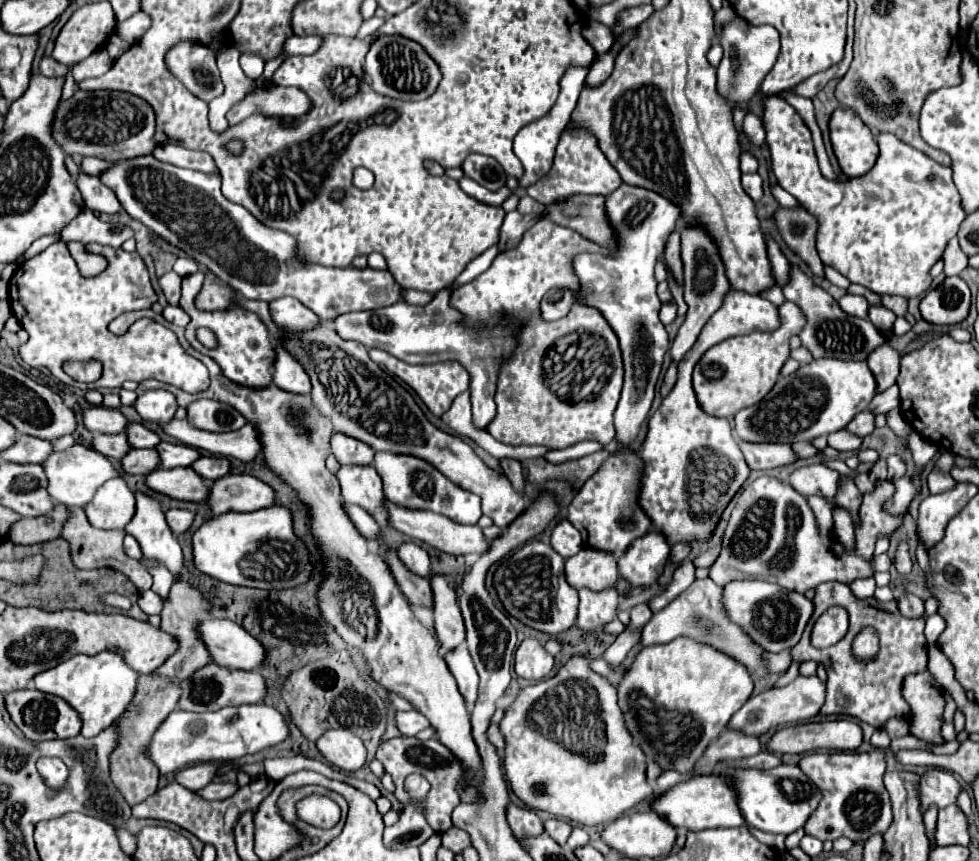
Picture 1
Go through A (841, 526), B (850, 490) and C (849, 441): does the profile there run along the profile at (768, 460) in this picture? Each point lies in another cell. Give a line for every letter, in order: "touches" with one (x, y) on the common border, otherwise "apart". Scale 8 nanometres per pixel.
A: apart
B: apart
C: apart

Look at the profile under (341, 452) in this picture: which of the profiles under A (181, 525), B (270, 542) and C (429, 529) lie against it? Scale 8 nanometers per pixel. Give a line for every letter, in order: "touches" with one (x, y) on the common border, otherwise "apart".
A: apart
B: apart
C: apart

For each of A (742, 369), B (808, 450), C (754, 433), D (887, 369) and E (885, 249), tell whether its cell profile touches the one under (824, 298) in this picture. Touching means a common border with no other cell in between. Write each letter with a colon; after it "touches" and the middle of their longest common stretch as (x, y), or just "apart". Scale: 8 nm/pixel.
A: touches (801, 314)
B: apart
C: touches (839, 358)
D: touches (875, 348)
E: apart

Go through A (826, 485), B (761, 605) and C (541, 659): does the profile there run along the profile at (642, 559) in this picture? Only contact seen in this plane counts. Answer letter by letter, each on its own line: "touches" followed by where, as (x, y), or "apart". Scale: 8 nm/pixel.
A: apart
B: apart
C: apart

